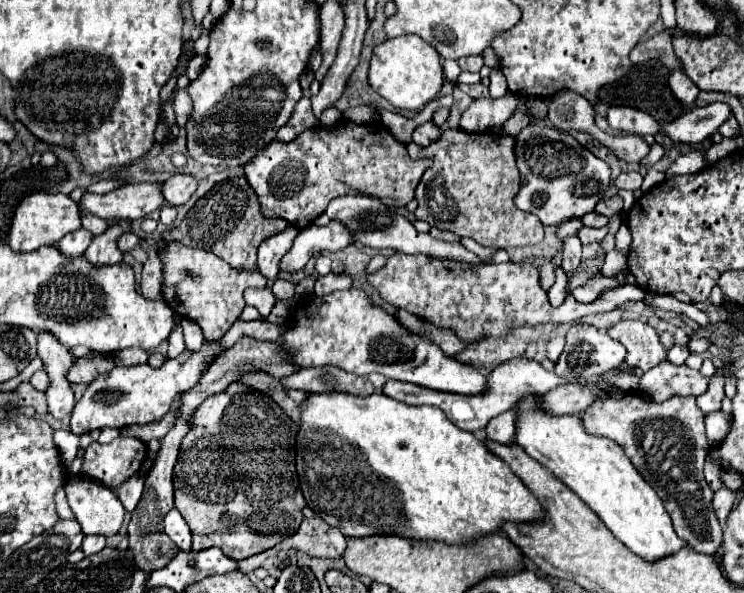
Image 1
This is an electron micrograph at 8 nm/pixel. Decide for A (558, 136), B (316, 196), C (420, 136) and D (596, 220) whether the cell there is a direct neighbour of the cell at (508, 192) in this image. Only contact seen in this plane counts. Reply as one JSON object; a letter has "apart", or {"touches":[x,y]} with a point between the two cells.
{"A":{"touches":[520,187]},"B":{"touches":[418,159]},"C":{"touches":[430,143]},"D":"apart"}

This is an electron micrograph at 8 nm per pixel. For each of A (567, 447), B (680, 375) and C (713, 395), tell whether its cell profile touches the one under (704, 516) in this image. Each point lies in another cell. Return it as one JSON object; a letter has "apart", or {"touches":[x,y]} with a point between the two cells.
{"A":{"touches":[639,473]},"B":{"touches":[666,399]},"C":{"touches":[699,406]}}

